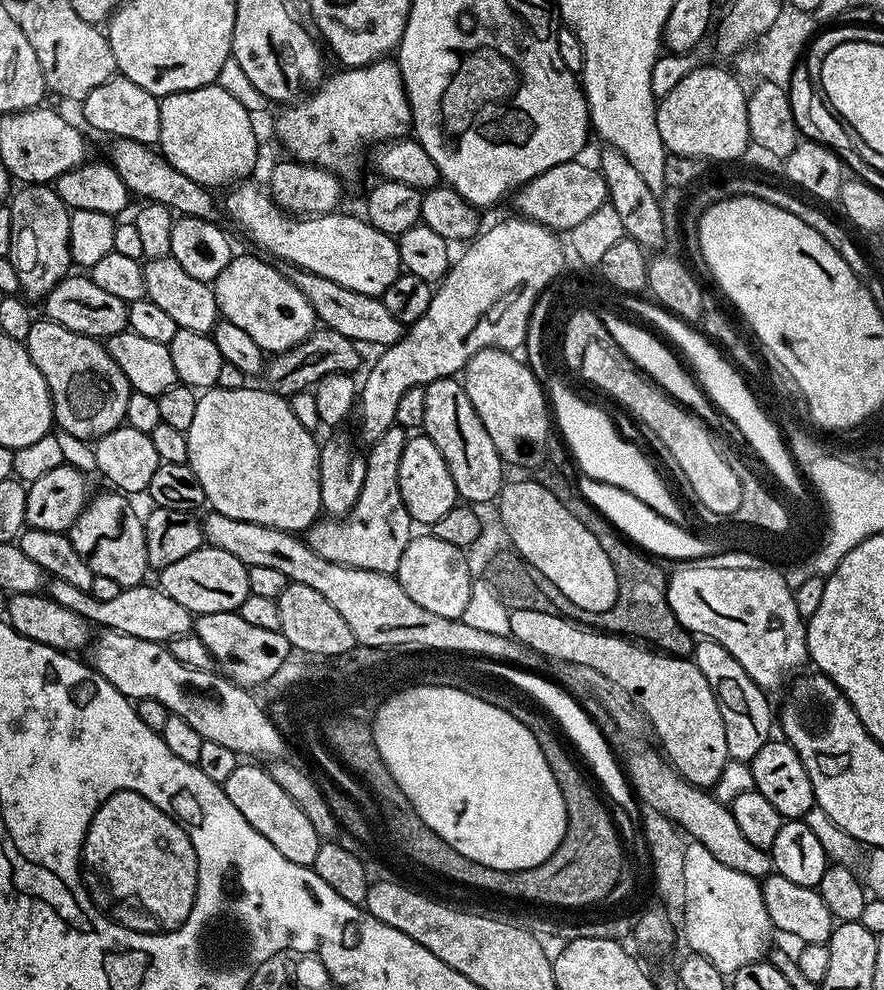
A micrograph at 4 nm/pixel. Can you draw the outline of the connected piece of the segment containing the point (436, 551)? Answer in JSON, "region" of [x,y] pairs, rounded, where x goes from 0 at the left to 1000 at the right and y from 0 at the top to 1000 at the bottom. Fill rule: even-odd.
{"region":[[[471,539],[459,552],[455,568],[450,568],[450,576],[446,581],[455,596],[459,596],[459,600],[464,600],[473,612],[486,616],[486,620],[500,620],[500,624],[519,626],[527,616],[536,585],[525,561],[526,555],[509,547],[500,547],[500,543]]]}

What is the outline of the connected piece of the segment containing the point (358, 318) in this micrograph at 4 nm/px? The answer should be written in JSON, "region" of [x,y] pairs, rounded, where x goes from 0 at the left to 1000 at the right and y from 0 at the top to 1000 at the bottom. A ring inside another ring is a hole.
{"region":[[[318,266],[316,272],[324,282],[333,285],[333,289],[337,289],[337,293],[342,293],[342,297],[346,297],[351,309],[355,309],[359,324],[365,330],[382,333],[382,337],[403,344],[404,348],[438,349],[450,345],[457,338],[458,328],[452,327],[450,321],[446,321],[446,317],[441,317],[441,313],[437,313],[431,300],[391,293],[391,289],[382,289],[382,285],[373,285],[373,281],[364,281],[360,277],[338,271],[335,267]]]}

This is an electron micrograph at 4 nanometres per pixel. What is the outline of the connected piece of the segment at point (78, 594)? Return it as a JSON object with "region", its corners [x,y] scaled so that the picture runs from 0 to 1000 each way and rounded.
{"region":[[[59,584],[53,587],[52,601],[66,608],[66,612],[75,612],[75,616],[84,616],[84,620],[93,620],[105,632],[123,638],[137,638],[147,640],[147,644],[161,644],[162,646],[173,646],[175,651],[192,648],[202,642],[209,642],[212,638],[218,637],[219,622],[210,616],[210,612],[205,612],[202,608],[197,608],[180,593],[170,592],[171,589],[154,590],[150,594],[137,594],[128,606],[111,608],[101,598],[88,596],[88,592],[79,592],[79,588]]]}

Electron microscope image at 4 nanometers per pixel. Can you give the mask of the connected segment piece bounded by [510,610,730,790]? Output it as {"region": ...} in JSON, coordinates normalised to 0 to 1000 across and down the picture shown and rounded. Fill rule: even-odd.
{"region":[[[578,616],[577,617],[577,636],[579,637],[579,645],[586,651],[594,651],[596,655],[604,658],[614,665],[620,667],[635,667],[638,671],[653,671],[656,677],[666,679],[679,679],[689,687],[691,691],[696,691],[698,695],[702,695],[706,700],[714,703],[721,716],[731,726],[738,730],[738,735],[742,738],[742,743],[747,746],[745,755],[749,757],[750,763],[753,765],[757,773],[764,776],[774,787],[787,793],[788,796],[798,798],[804,797],[817,782],[817,778],[826,770],[824,759],[821,758],[821,733],[817,733],[817,721],[812,717],[812,709],[808,697],[803,697],[803,689],[799,689],[799,685],[794,681],[794,677],[790,677],[790,673],[782,666],[770,665],[767,663],[758,663],[748,661],[742,657],[734,657],[732,654],[725,653],[723,649],[716,648],[714,645],[707,644],[700,640],[689,640],[682,636],[675,636],[664,630],[653,628],[650,626],[641,626],[639,622],[628,622],[627,620],[617,620],[610,616]]]}

